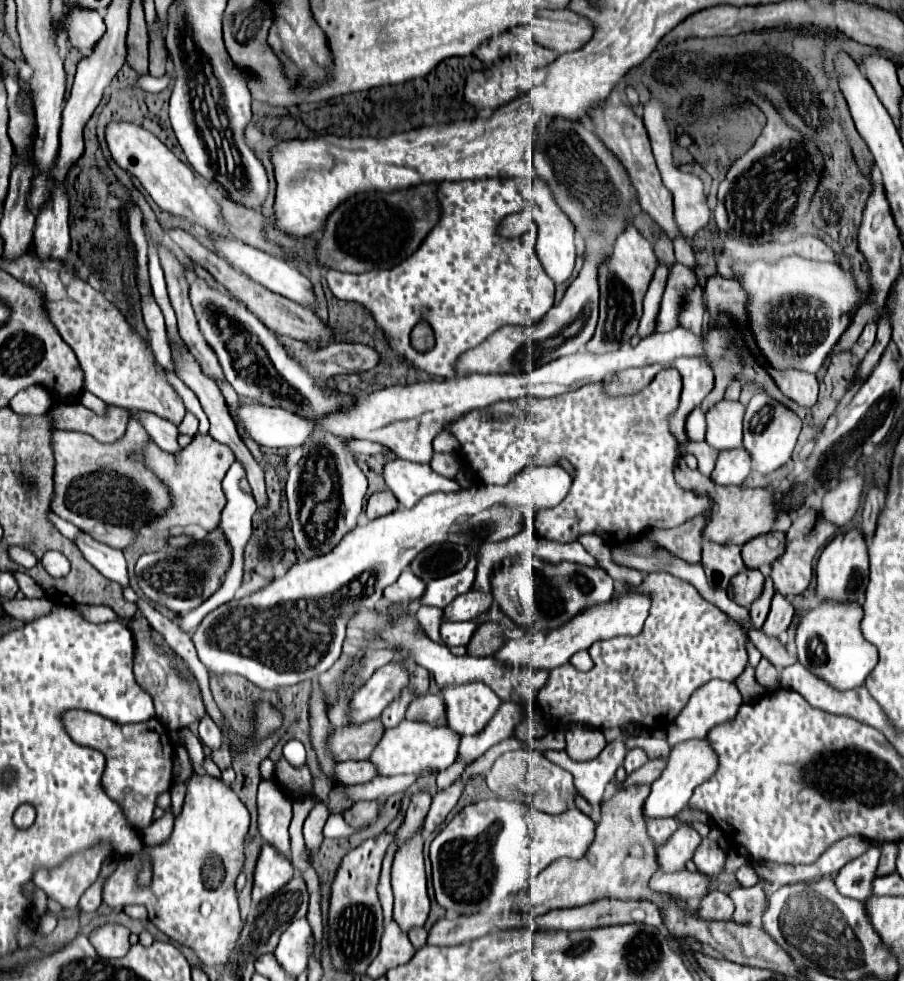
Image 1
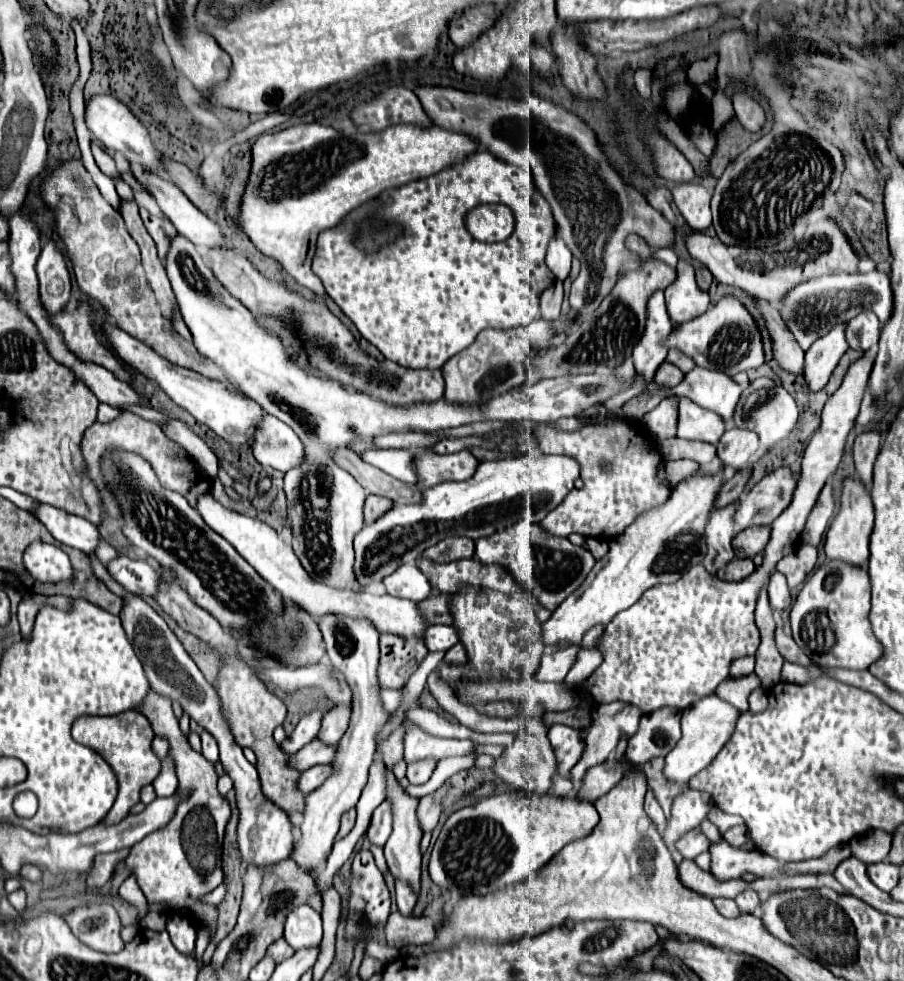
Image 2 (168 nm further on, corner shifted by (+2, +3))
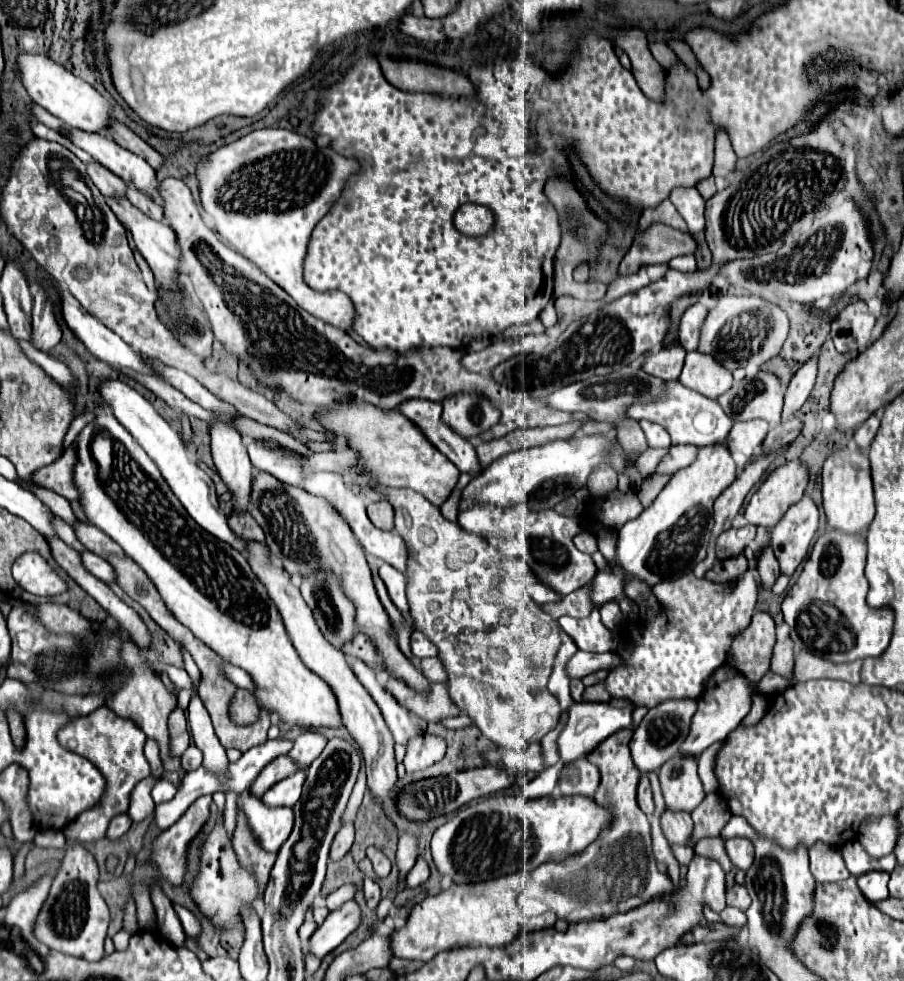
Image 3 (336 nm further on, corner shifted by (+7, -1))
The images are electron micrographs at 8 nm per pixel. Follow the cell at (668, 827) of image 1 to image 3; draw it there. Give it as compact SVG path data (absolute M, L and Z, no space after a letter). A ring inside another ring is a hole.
M647 775L641 777L639 781L639 787L637 787L637 803L639 807L643 809L645 815L653 815L653 797L651 797L651 785L649 785L649 779Z

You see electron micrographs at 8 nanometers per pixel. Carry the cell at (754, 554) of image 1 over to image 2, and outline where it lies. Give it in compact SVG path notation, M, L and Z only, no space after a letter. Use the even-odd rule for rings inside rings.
M752 527L752 529L740 531L732 541L736 555L744 559L744 557L754 557L762 553L764 545L768 545L770 541L770 531L772 531L770 527Z

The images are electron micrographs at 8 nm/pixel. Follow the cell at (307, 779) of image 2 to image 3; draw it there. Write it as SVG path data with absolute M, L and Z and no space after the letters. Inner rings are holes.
M293 773L291 777L285 777L283 781L279 781L277 785L273 785L263 797L261 801L265 805L271 807L293 807L295 801L299 801L301 797L301 785L305 781L305 773Z

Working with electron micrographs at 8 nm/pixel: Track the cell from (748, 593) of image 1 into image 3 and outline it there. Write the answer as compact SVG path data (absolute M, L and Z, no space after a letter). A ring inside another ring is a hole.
M739 555L739 557L731 557L727 561L717 561L713 565L713 569L709 569L705 573L705 579L715 581L715 583L729 583L729 581L735 581L745 571L747 571L747 559L745 559L745 555Z

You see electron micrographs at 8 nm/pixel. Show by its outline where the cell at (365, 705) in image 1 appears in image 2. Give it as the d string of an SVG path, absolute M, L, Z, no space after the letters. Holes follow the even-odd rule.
M336 705L324 717L318 739L322 739L328 745L336 745L350 725L350 717L352 717L352 705Z

